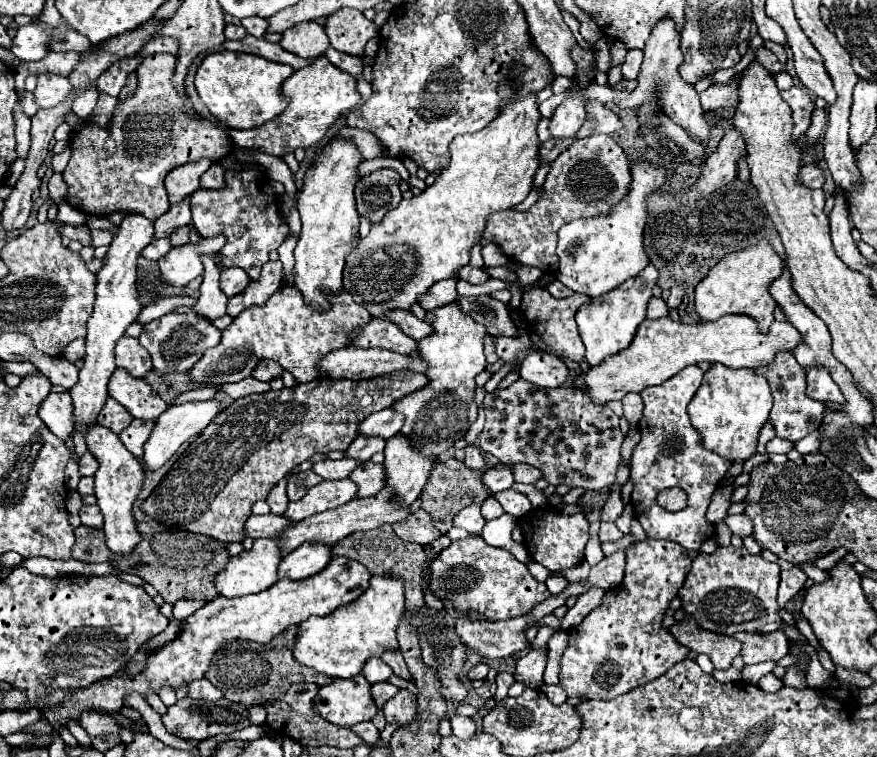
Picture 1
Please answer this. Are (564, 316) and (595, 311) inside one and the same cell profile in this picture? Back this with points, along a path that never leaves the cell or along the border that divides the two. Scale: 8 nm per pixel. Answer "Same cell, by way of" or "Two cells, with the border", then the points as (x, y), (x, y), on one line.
Two cells, with the border (584, 362), (585, 346), (580, 338), (575, 317), (579, 309), (589, 304), (591, 299)

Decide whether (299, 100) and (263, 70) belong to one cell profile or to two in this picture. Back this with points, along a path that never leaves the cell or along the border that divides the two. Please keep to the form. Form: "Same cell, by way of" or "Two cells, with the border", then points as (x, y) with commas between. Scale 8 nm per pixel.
Two cells, with the border (249, 130), (273, 120), (278, 114), (283, 112), (283, 109), (287, 108), (289, 98), (284, 96), (282, 84), (295, 71)

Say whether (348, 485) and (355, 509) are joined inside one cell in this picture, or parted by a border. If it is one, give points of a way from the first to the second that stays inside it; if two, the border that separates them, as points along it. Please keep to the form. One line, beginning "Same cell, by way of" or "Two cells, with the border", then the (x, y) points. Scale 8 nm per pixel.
Two cells, with the border (291, 522), (302, 521), (314, 514), (339, 508), (356, 497)

